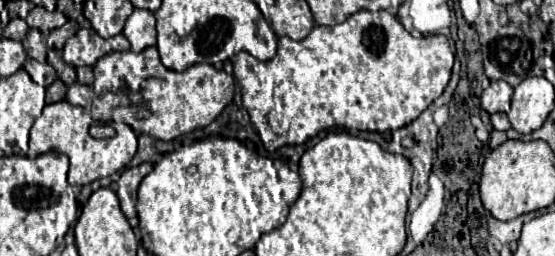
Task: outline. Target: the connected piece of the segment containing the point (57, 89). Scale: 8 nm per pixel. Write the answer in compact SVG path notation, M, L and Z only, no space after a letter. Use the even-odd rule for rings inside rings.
M56 79L50 87L46 87L46 103L62 101L66 97L66 91L68 91L68 87L60 79Z

